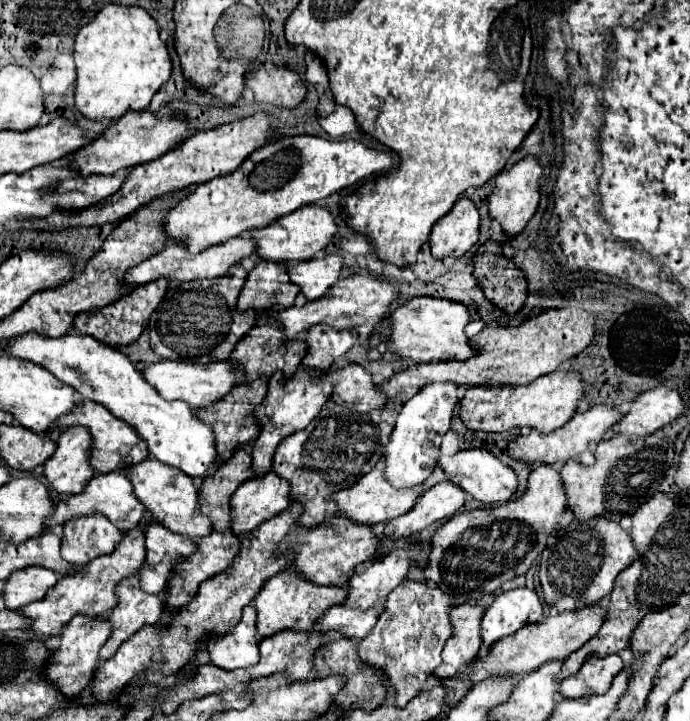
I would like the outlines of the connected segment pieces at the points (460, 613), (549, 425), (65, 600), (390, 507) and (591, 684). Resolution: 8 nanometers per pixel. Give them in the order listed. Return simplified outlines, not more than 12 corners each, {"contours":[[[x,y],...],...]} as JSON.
{"contours":[[[486,608],[450,612],[454,634],[444,646],[438,678],[452,678],[478,658]],[[560,368],[524,386],[472,386],[470,430],[552,432],[576,414],[580,372]],[[130,532],[112,554],[64,576],[22,608],[46,642],[76,614],[106,616],[116,586],[140,572],[146,548]],[[382,466],[336,492],[358,524],[394,520],[412,510],[426,484],[396,488]],[[618,654],[588,656],[564,678],[568,698],[606,692],[624,668]]]}

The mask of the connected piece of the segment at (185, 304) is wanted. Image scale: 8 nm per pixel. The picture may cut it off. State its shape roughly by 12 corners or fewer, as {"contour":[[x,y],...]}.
{"contour":[[244,278],[180,282],[150,318],[164,360],[226,360],[256,324]]}

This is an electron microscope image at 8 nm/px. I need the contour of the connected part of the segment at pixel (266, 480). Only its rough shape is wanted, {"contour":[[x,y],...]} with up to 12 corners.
{"contour":[[276,472],[246,480],[232,494],[236,532],[252,532],[292,502]]}

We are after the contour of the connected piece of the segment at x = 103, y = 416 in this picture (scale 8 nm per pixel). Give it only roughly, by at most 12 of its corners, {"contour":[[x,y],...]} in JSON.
{"contour":[[84,400],[56,428],[84,424],[92,432],[92,468],[126,470],[136,430],[102,404]]}

